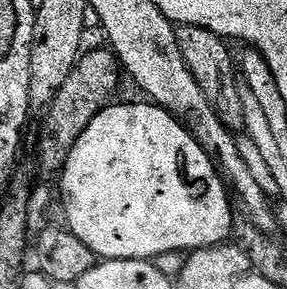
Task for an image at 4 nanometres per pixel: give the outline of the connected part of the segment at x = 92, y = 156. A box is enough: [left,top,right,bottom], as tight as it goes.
[59,103,235,261]

